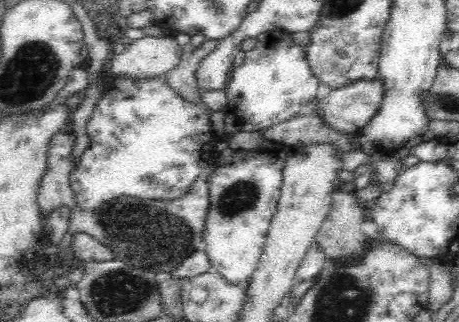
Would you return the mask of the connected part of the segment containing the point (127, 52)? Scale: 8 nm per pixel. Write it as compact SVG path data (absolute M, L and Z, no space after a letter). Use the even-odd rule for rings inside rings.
M144 35L125 45L119 55L111 55L108 74L139 79L163 76L179 64L182 49L172 35Z

